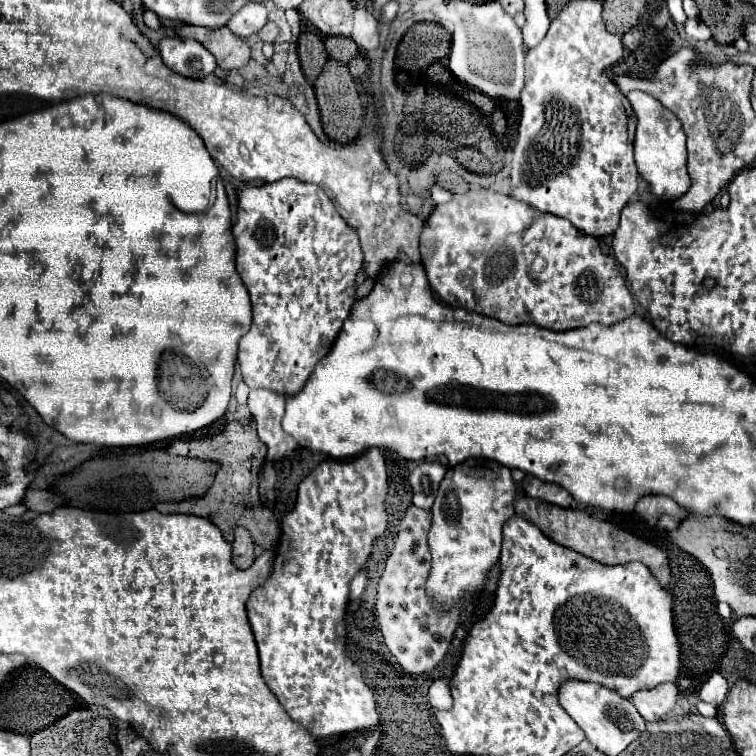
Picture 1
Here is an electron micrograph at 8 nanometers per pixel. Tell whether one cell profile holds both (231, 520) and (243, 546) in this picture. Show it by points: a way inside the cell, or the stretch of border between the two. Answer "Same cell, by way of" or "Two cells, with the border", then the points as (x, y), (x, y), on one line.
Two cells, with the border (231, 544), (234, 542), (234, 531), (236, 527), (245, 527), (247, 530), (249, 530), (249, 532), (252, 534), (252, 539), (254, 540), (254, 543)

